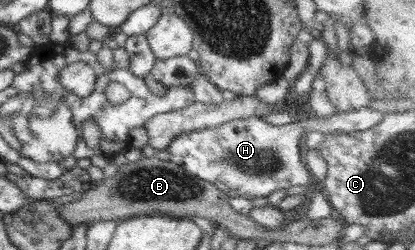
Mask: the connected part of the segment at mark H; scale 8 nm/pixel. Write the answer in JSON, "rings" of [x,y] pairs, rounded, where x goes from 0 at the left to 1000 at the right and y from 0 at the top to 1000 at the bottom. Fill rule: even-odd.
{"rings":[[[870,432],[851,444],[834,444],[822,452],[810,452],[798,468],[757,468],[745,472],[737,492],[725,484],[706,484],[680,504],[648,496],[634,476],[634,468],[614,464],[598,468],[595,476],[564,476],[561,484],[549,484],[547,492],[535,492],[518,508],[504,508],[499,516],[482,516],[475,524],[458,524],[455,532],[436,532],[427,548],[417,552],[417,564],[405,580],[400,600],[407,608],[410,636],[407,644],[443,668],[460,700],[487,716],[489,724],[501,724],[513,740],[520,740],[533,764],[540,764],[552,788],[588,788],[607,804],[614,788],[646,788],[665,756],[689,756],[694,748],[706,748],[706,740],[733,740],[733,744],[757,744],[761,732],[761,712],[740,680],[740,664],[725,648],[725,624],[720,624],[720,564],[733,552],[733,540],[740,524],[769,524],[781,536],[805,532],[805,528],[827,528],[827,532],[851,532],[858,524],[880,524],[901,500],[908,500],[925,472],[925,452],[908,440],[889,432]]]}

